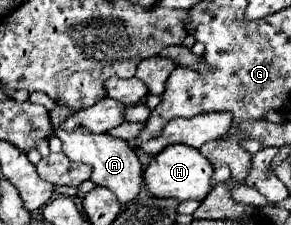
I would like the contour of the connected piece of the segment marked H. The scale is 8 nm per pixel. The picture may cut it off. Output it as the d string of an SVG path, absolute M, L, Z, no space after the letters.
M170 145L152 157L150 165L144 171L144 183L154 197L174 197L178 201L188 201L188 199L202 201L210 193L212 171L214 169L210 161L198 149L188 145Z

